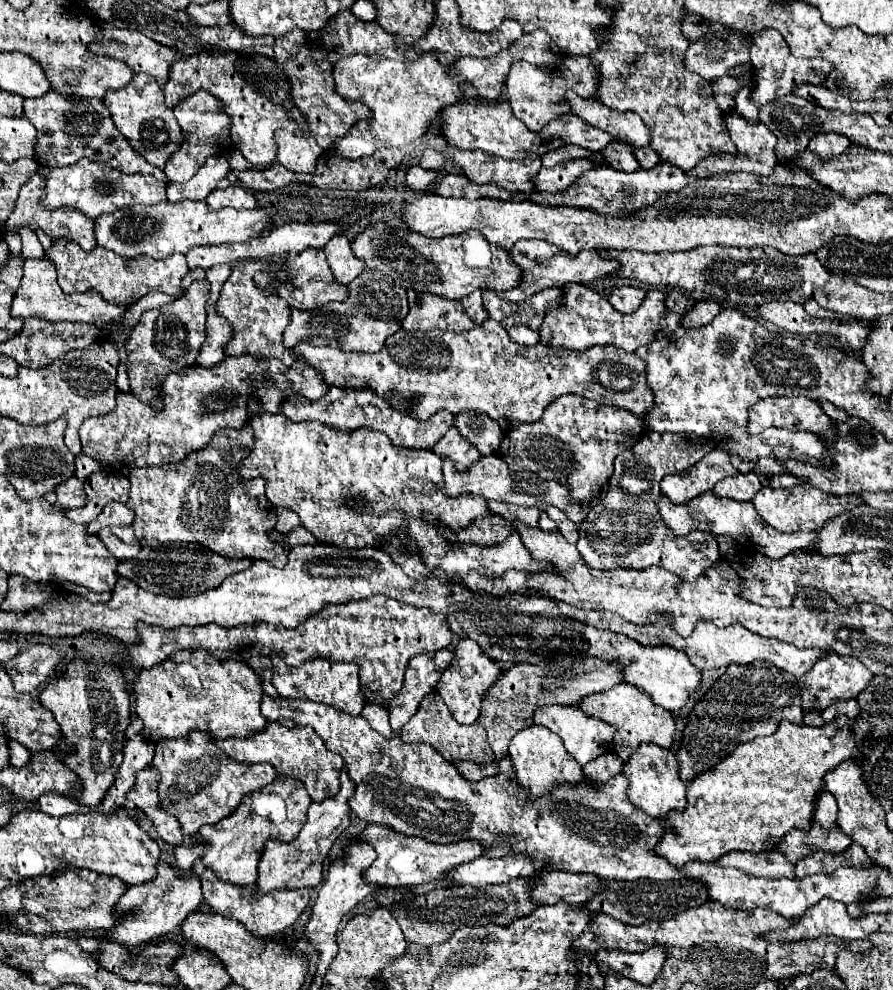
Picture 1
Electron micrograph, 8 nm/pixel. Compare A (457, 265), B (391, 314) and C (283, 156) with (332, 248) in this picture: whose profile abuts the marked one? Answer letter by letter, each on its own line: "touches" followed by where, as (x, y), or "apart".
A: touches (356, 256)
B: touches (355, 277)
C: apart

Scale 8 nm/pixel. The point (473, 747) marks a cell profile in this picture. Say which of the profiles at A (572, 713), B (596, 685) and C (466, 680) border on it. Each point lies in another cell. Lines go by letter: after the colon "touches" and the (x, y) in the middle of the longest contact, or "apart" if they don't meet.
A: apart
B: touches (486, 739)
C: touches (450, 710)

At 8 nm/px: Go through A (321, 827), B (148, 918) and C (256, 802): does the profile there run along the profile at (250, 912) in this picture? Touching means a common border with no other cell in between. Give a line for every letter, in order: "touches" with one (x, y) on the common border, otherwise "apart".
A: touches (278, 888)
B: touches (200, 883)
C: touches (216, 876)

